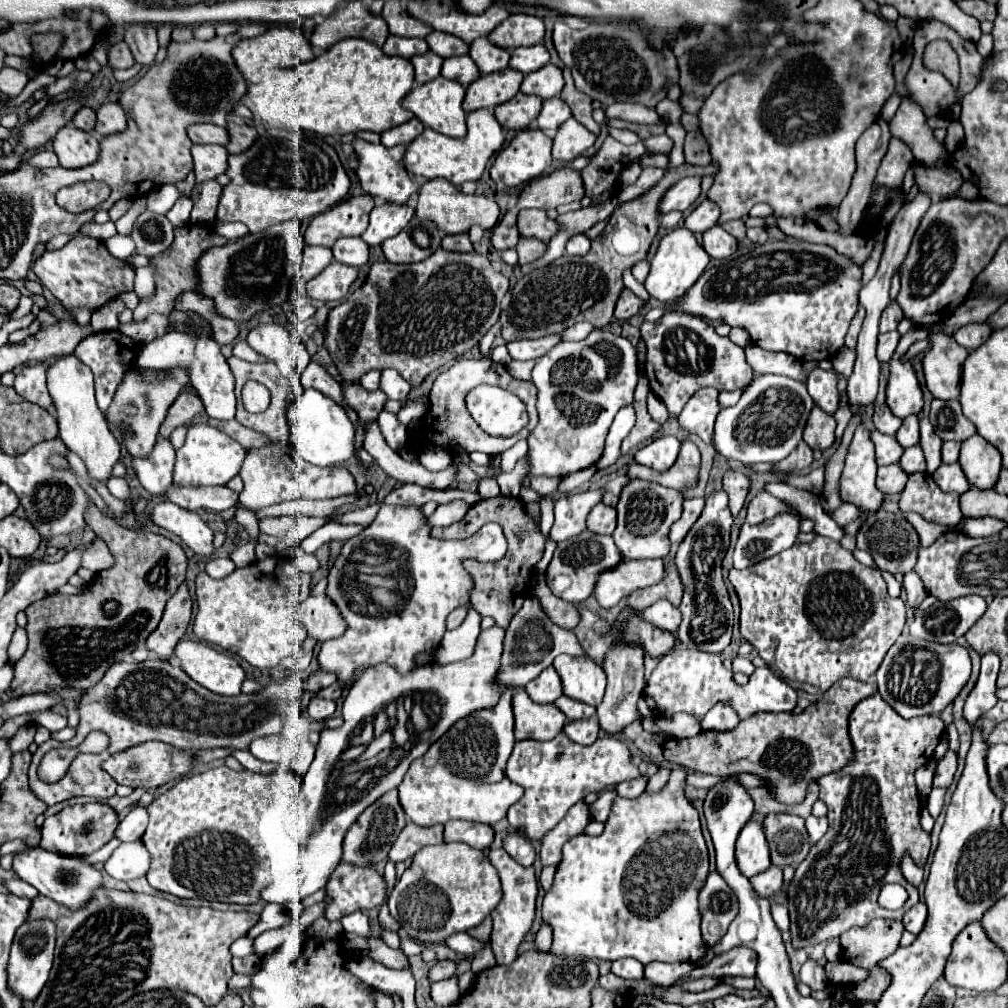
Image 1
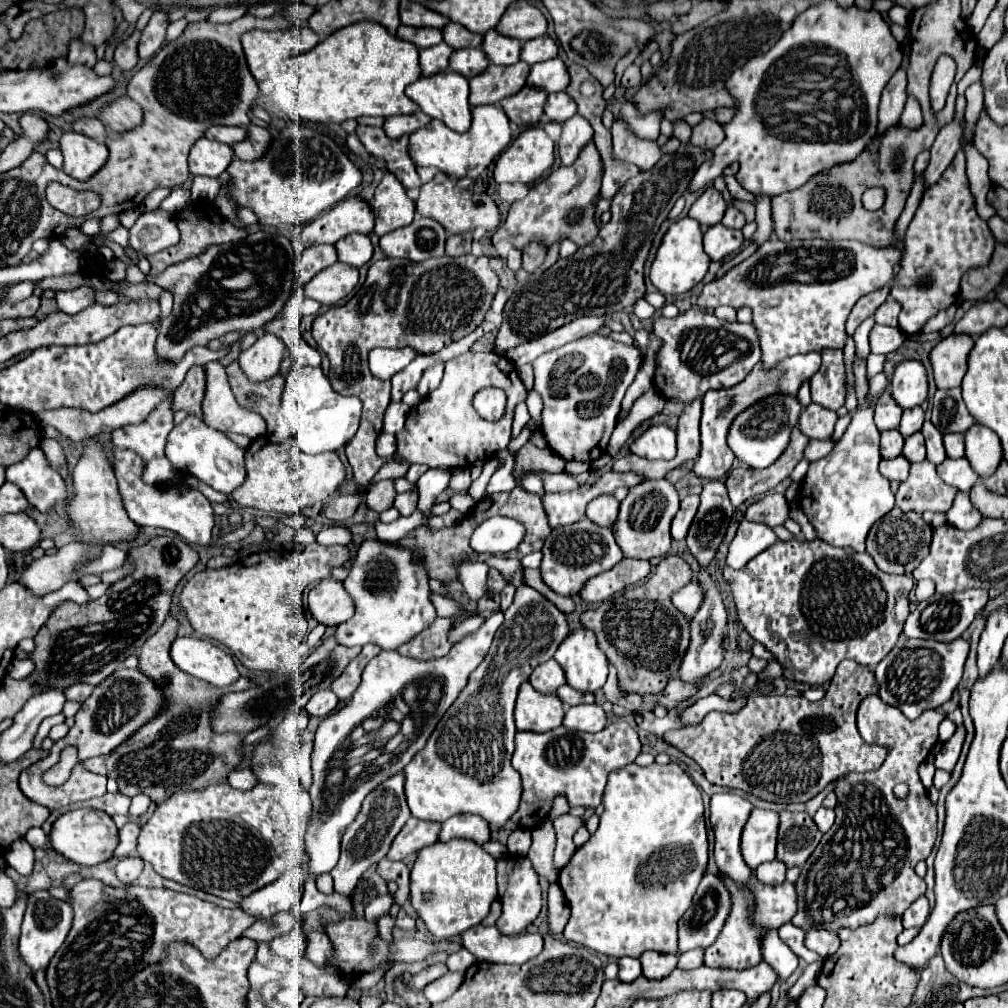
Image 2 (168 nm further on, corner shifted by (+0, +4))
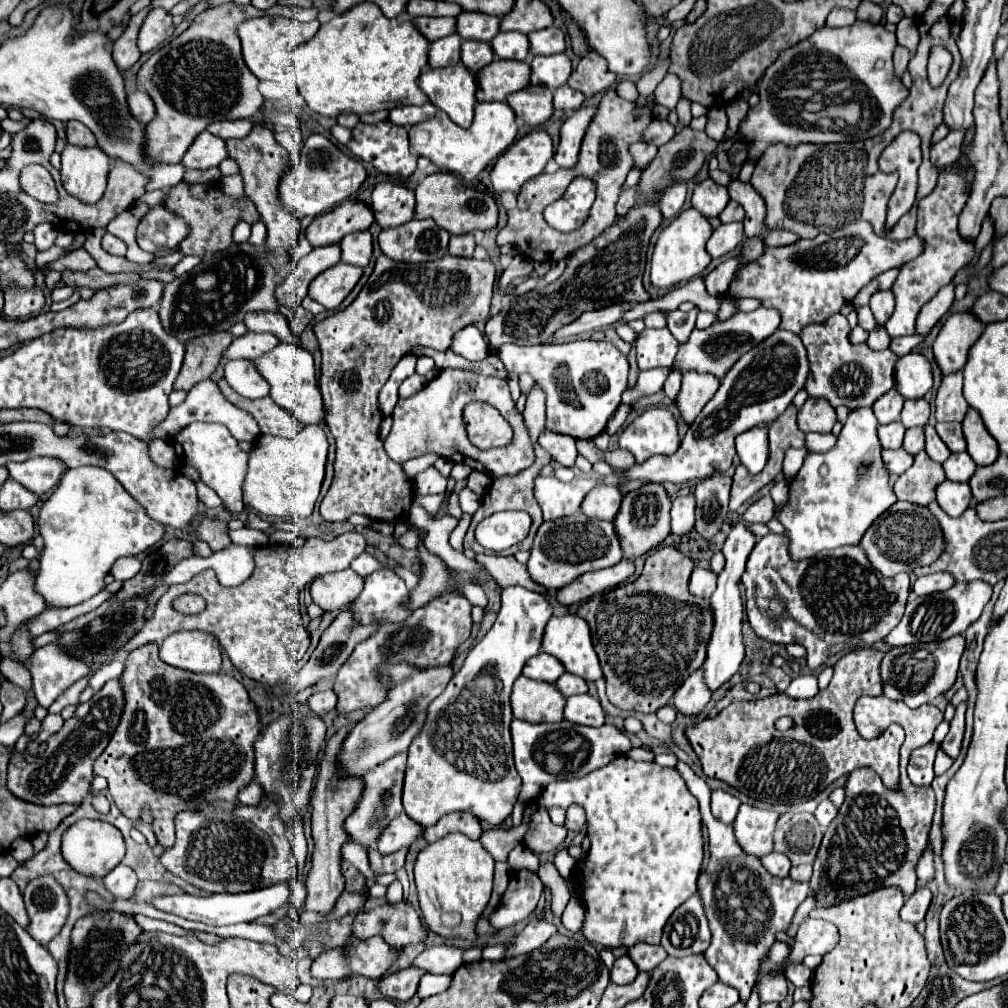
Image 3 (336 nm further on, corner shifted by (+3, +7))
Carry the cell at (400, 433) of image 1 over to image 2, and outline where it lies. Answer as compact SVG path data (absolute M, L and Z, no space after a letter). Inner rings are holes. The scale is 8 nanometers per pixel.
M402 402L390 404L390 406L386 408L386 416L384 416L384 432L396 434L398 430L402 430L408 410L410 410L410 408L408 408L406 404L402 404Z

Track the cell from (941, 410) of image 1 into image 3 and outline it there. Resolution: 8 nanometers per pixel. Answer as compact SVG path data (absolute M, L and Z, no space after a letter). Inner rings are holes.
M947 375L943 377L937 397L935 397L935 419L941 421L963 421L965 413L969 411L969 403L965 401L963 393L963 375Z

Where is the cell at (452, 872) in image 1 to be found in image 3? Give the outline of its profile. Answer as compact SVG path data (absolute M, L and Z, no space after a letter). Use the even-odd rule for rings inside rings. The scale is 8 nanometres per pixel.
M451 833L421 849L415 863L415 885L427 929L445 939L475 939L475 923L491 897L494 867L495 861L487 849L461 833Z

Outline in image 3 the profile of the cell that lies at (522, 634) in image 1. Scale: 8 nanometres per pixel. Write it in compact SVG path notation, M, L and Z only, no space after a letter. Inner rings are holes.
M519 585L505 587L501 593L501 609L495 625L469 651L463 667L455 673L447 689L429 705L429 719L419 737L415 737L409 747L407 775L403 787L405 813L419 825L429 827L451 811L469 811L491 825L501 825L511 815L511 809L521 789L521 777L517 775L513 765L513 747L509 733L513 713L509 705L509 695L513 681L521 675L527 659L541 651L545 625L551 617L553 607L541 593Z

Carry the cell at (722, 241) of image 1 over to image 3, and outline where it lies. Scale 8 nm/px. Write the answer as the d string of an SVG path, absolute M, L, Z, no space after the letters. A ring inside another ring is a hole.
M727 223L713 229L713 235L707 241L707 251L713 259L719 259L737 249L743 241L743 223Z

